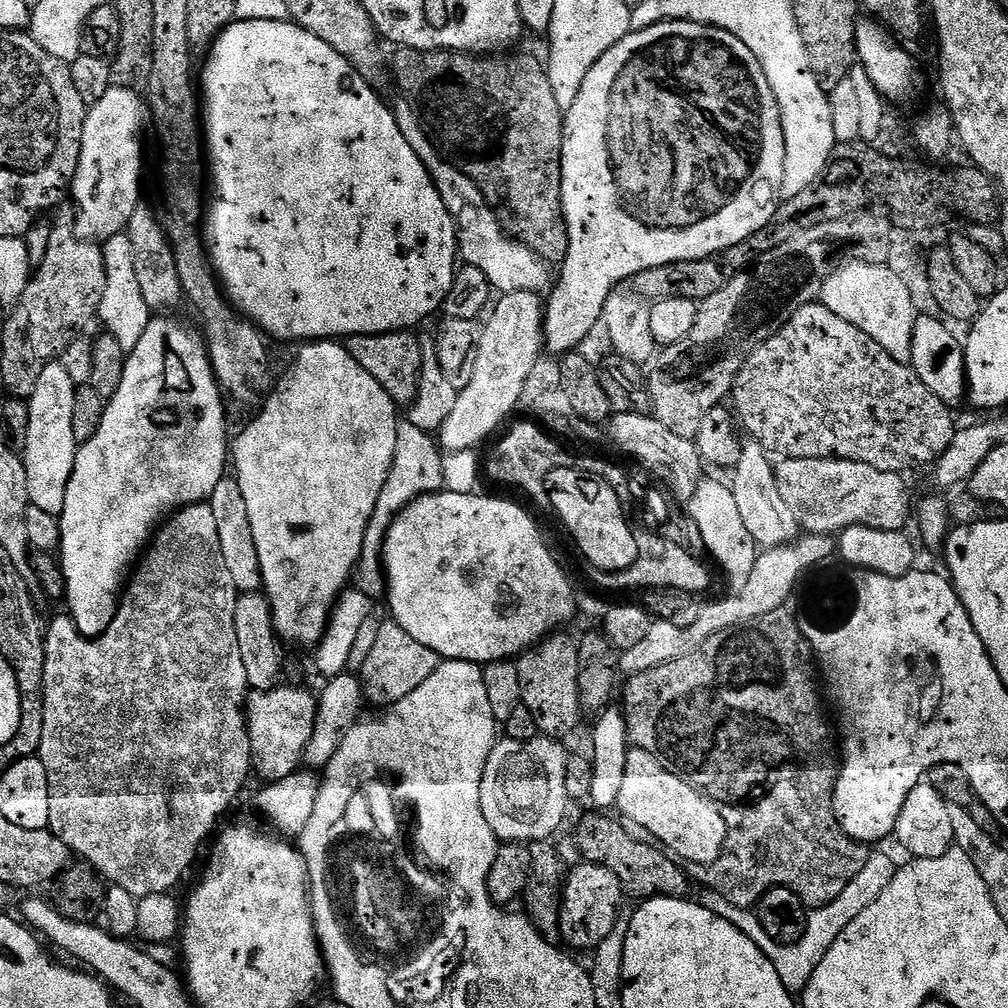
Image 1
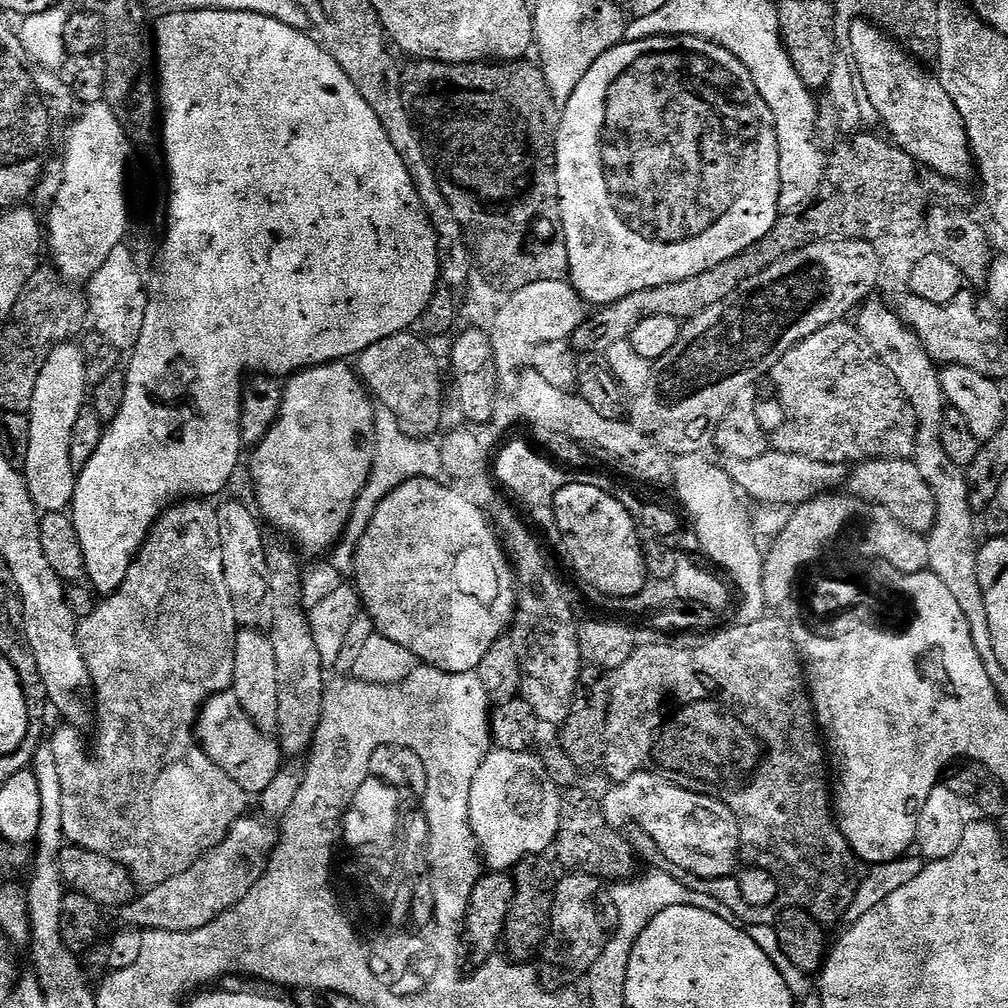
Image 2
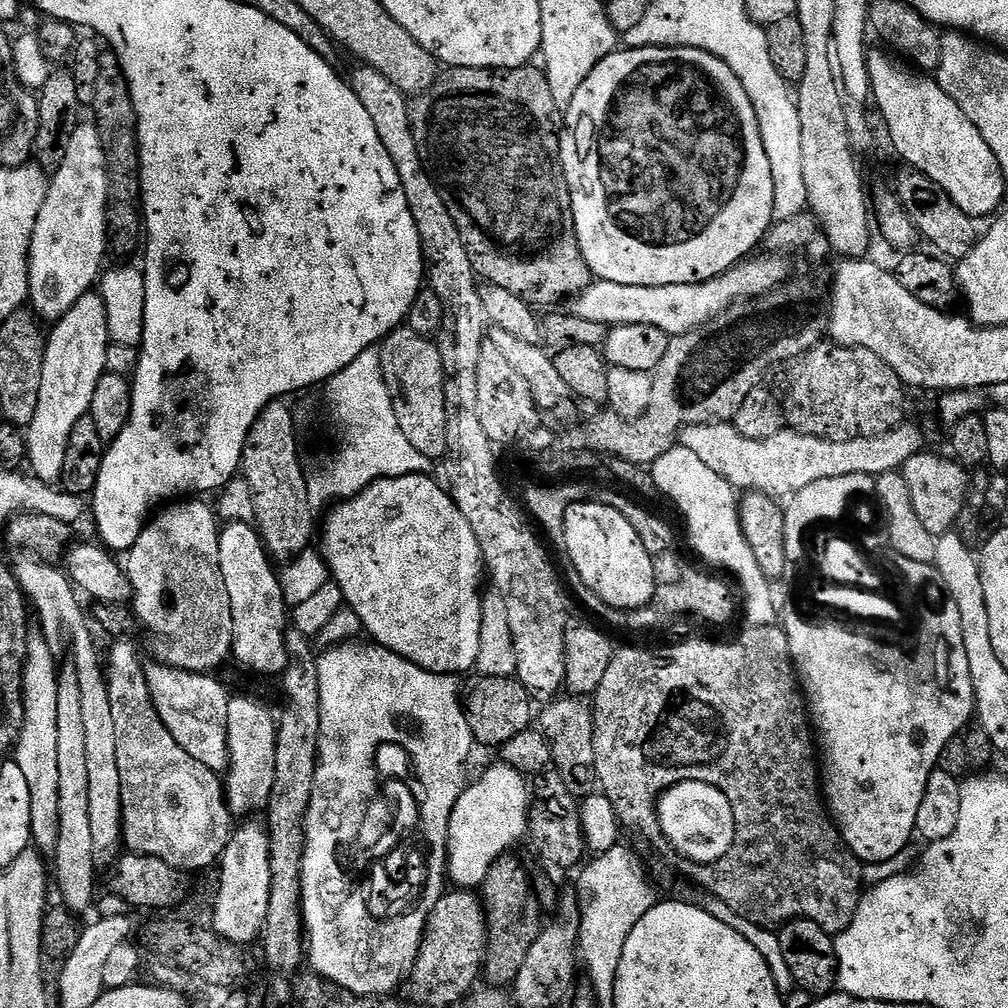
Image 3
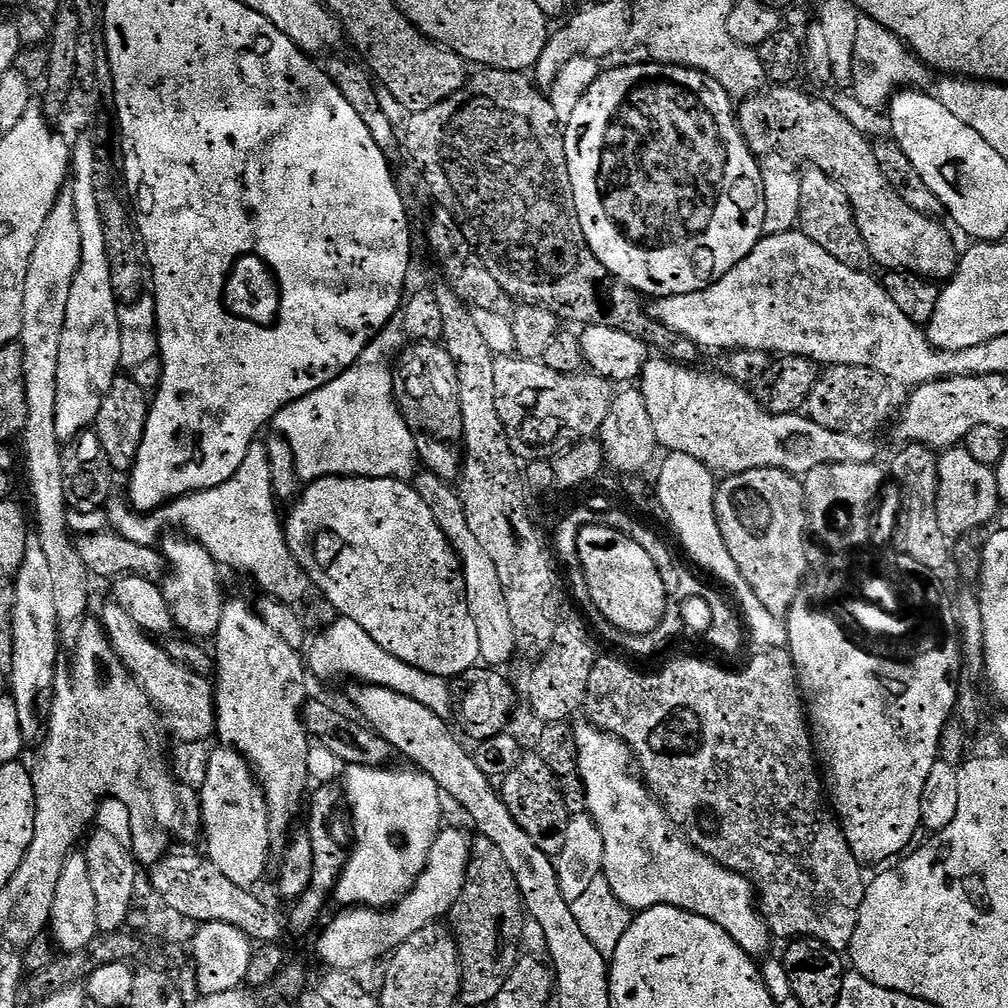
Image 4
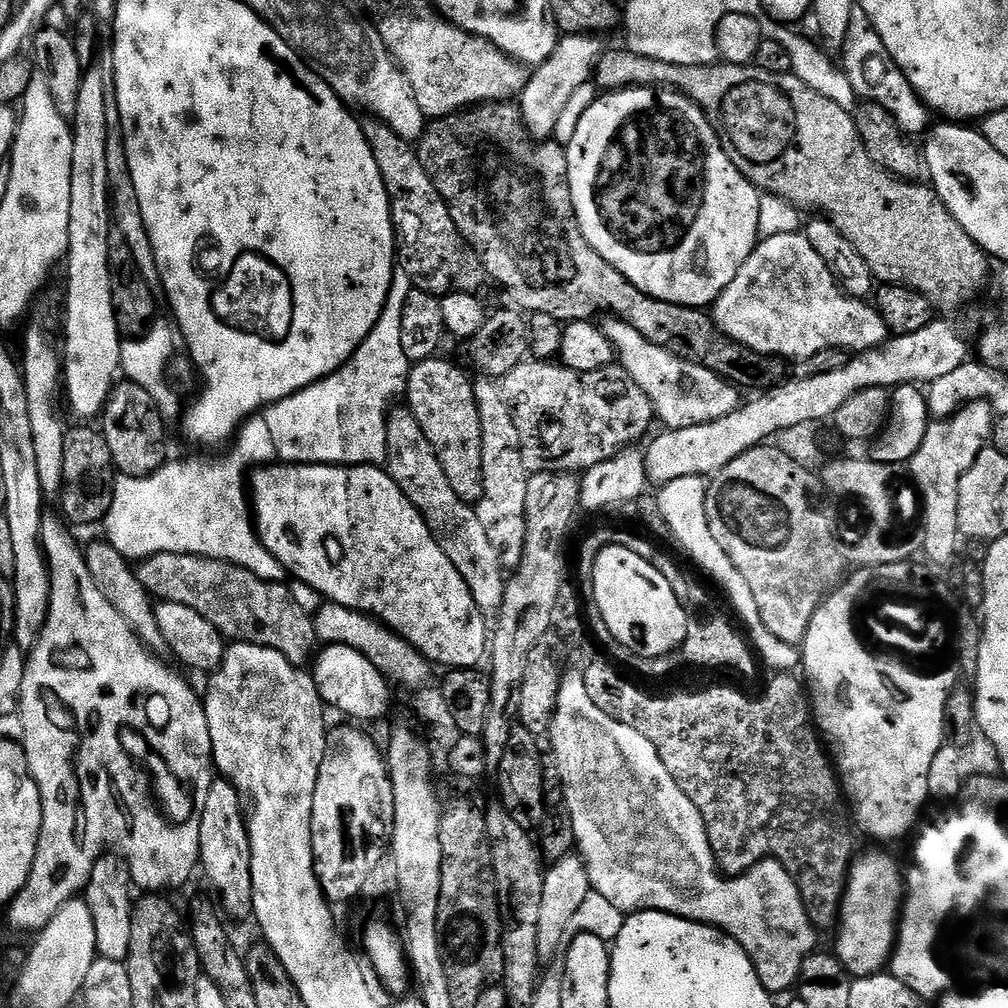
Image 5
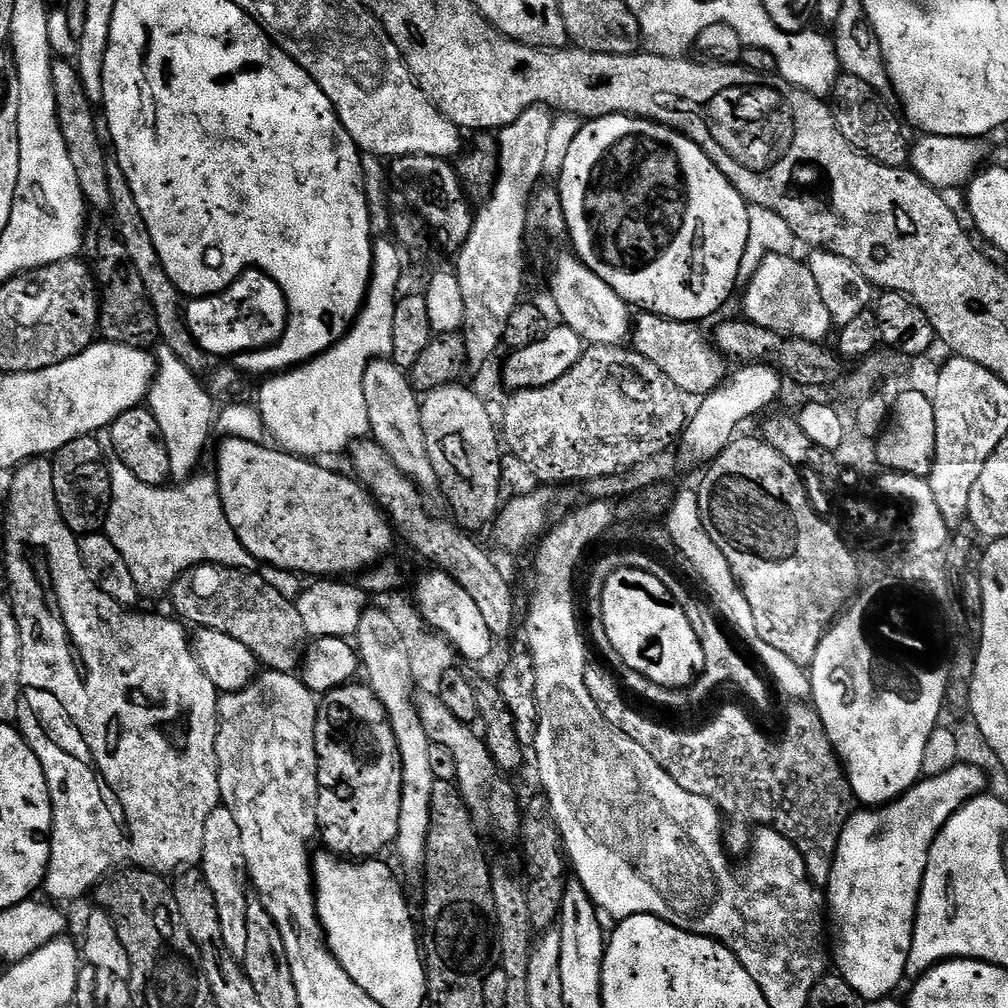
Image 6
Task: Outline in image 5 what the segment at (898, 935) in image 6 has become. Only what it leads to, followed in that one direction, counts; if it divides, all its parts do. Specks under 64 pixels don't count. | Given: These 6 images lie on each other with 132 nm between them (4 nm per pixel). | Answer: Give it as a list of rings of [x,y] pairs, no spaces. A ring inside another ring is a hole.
[[[864,852],[851,861],[840,897],[834,955],[849,977],[874,976],[885,971],[898,936],[902,868],[884,852]]]

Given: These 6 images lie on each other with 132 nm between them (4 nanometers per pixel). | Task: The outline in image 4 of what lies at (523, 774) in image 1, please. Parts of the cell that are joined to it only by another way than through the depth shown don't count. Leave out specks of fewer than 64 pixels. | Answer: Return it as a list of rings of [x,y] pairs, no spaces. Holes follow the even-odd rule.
[[[441,827],[434,838],[420,876],[399,903],[387,910],[377,910],[372,906],[348,906],[340,910],[325,926],[324,933],[316,944],[317,954],[325,960],[328,968],[357,970],[356,968],[362,967],[363,964],[378,959],[380,955],[383,957],[391,953],[393,948],[406,942],[410,934],[422,930],[422,926],[435,924],[441,918],[447,917],[454,902],[458,900],[458,894],[462,894],[471,853],[470,836],[456,828]]]

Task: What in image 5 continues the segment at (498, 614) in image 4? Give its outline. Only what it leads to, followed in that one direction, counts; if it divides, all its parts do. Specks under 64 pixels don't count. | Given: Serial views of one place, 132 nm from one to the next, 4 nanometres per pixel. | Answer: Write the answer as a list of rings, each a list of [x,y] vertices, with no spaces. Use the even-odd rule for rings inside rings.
[[[407,406],[395,408],[387,413],[387,474],[420,511],[430,534],[438,542],[438,546],[442,546],[442,554],[446,554],[446,558],[454,562],[454,570],[462,574],[462,582],[466,582],[477,608],[481,613],[495,614],[500,610],[506,583],[506,572],[500,563],[500,554],[494,546],[490,546],[490,538],[486,538],[486,529],[482,522],[478,522],[475,507],[454,494],[454,486],[450,486],[446,479],[446,474],[426,434],[422,434],[422,426],[418,426],[412,409]]]

